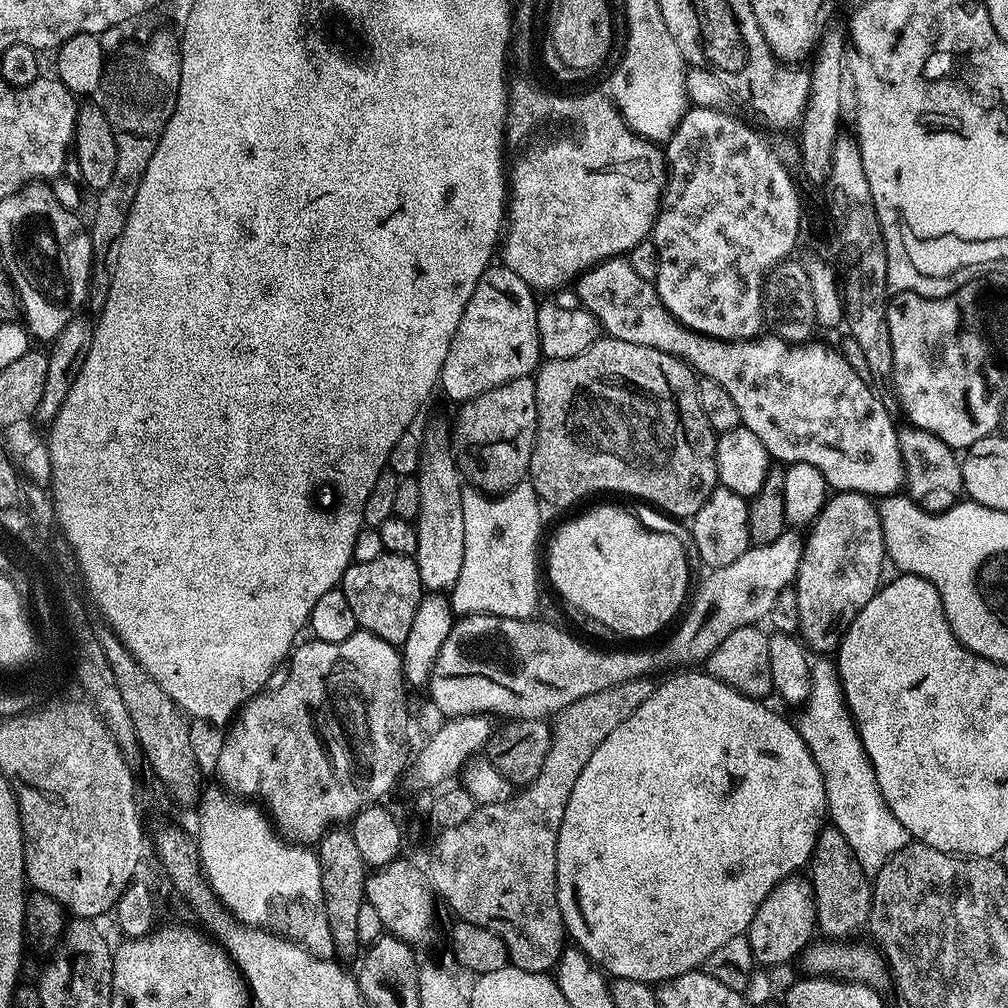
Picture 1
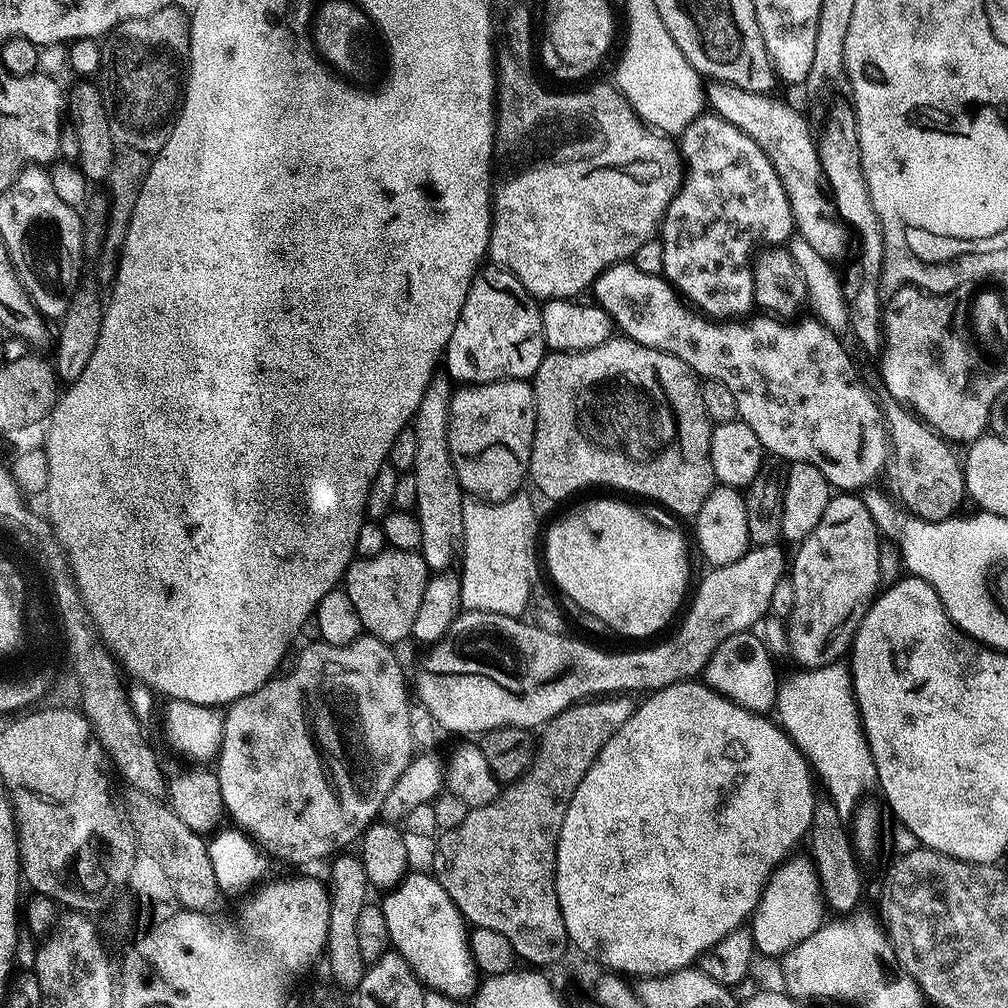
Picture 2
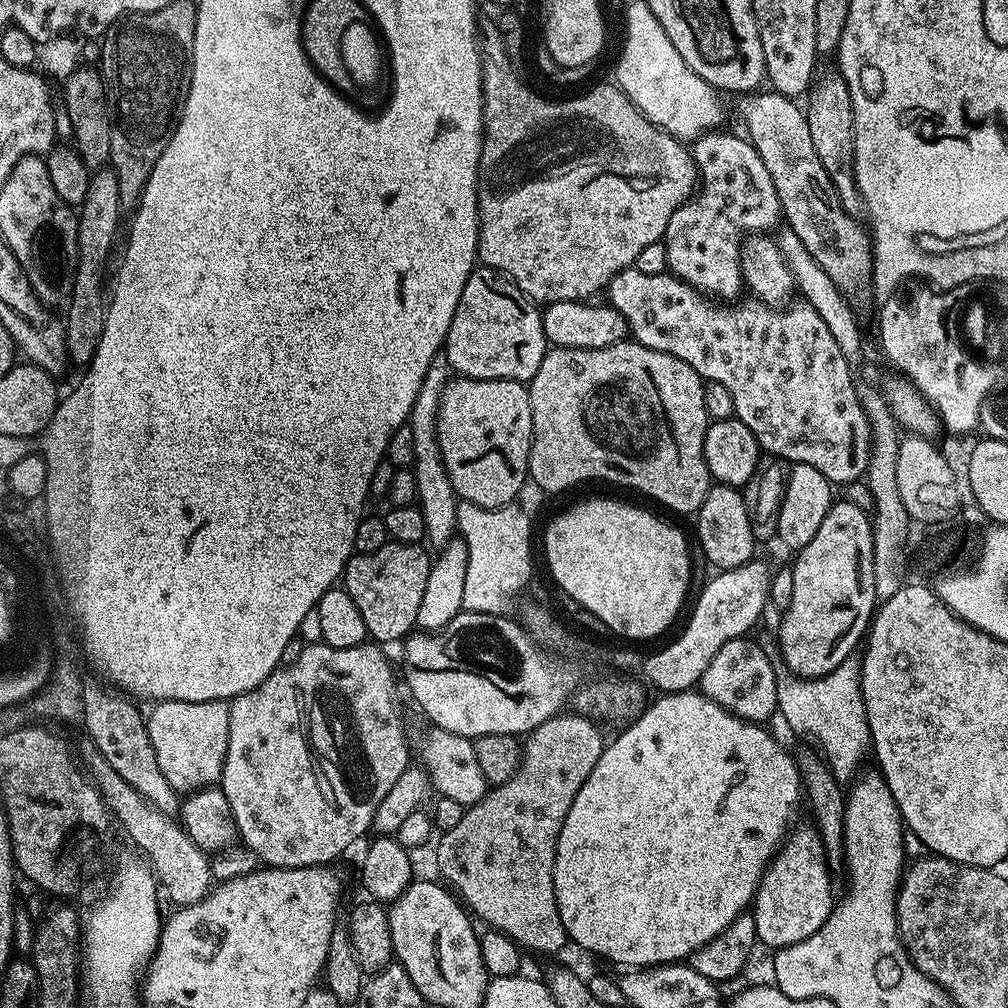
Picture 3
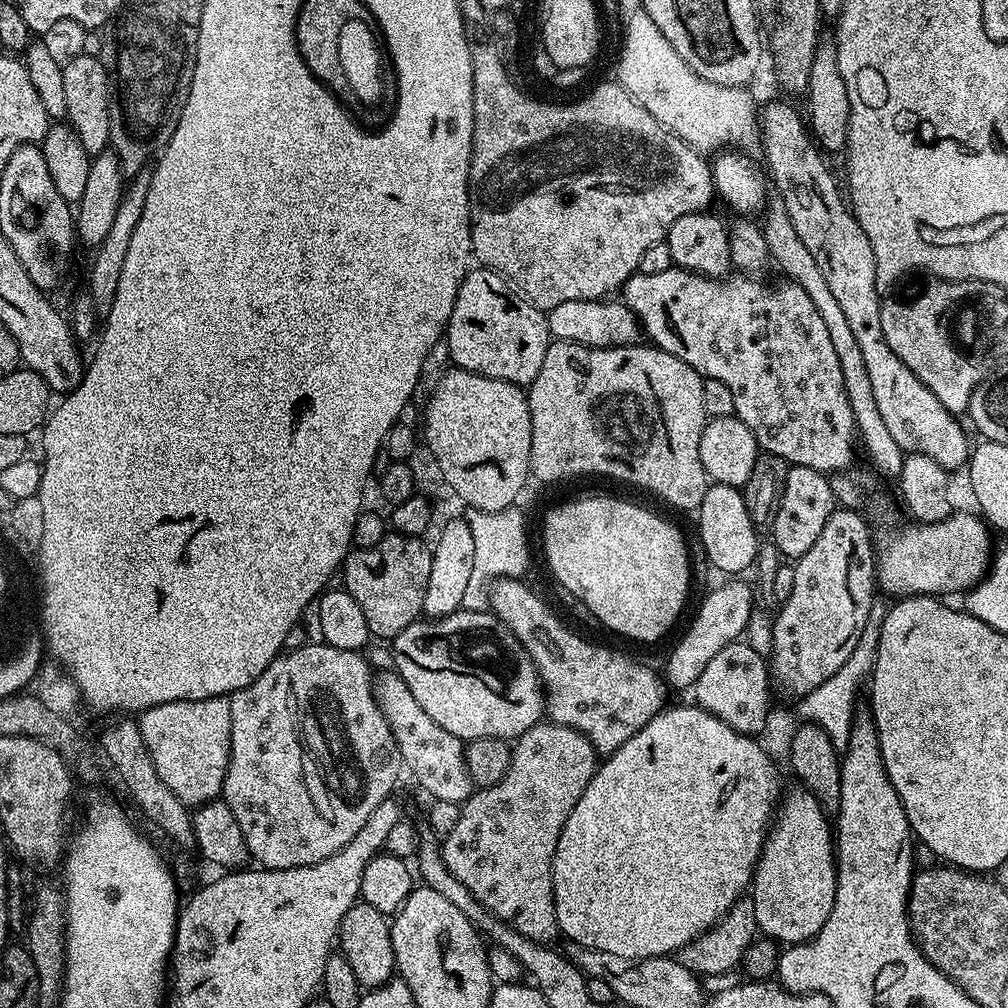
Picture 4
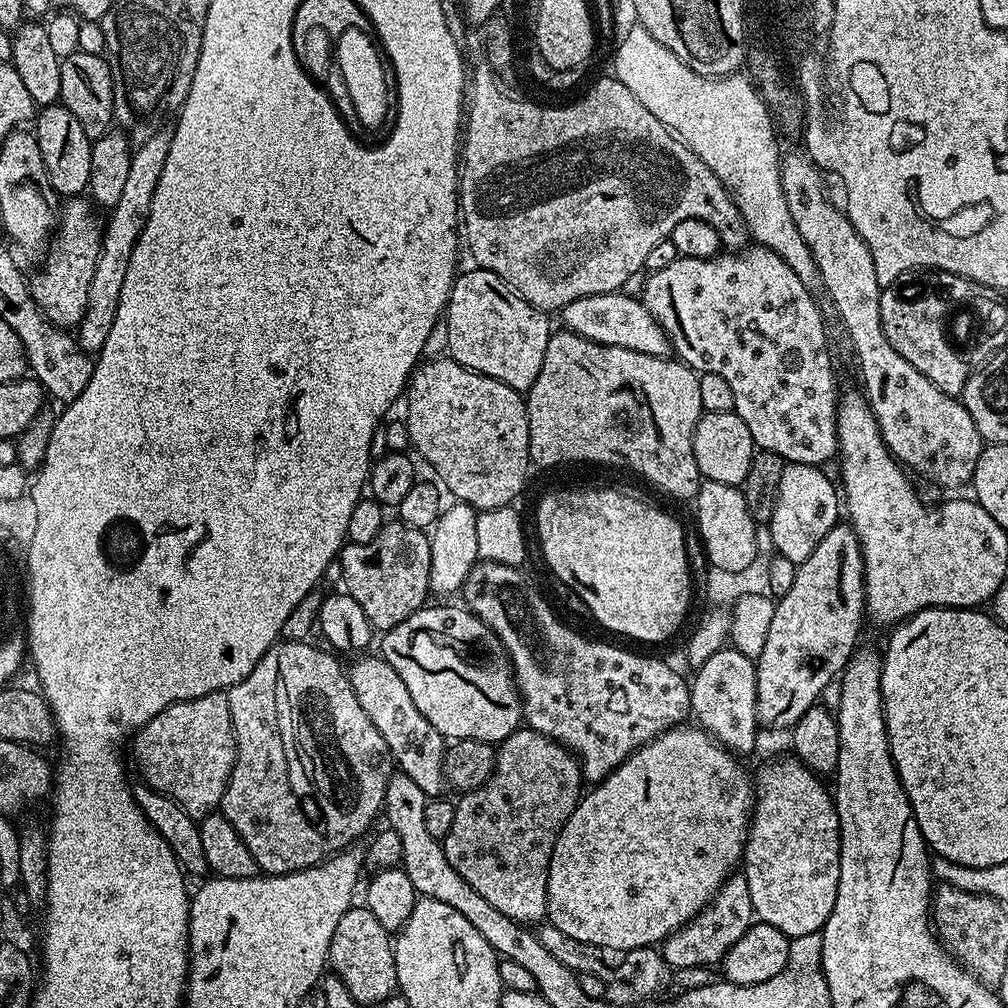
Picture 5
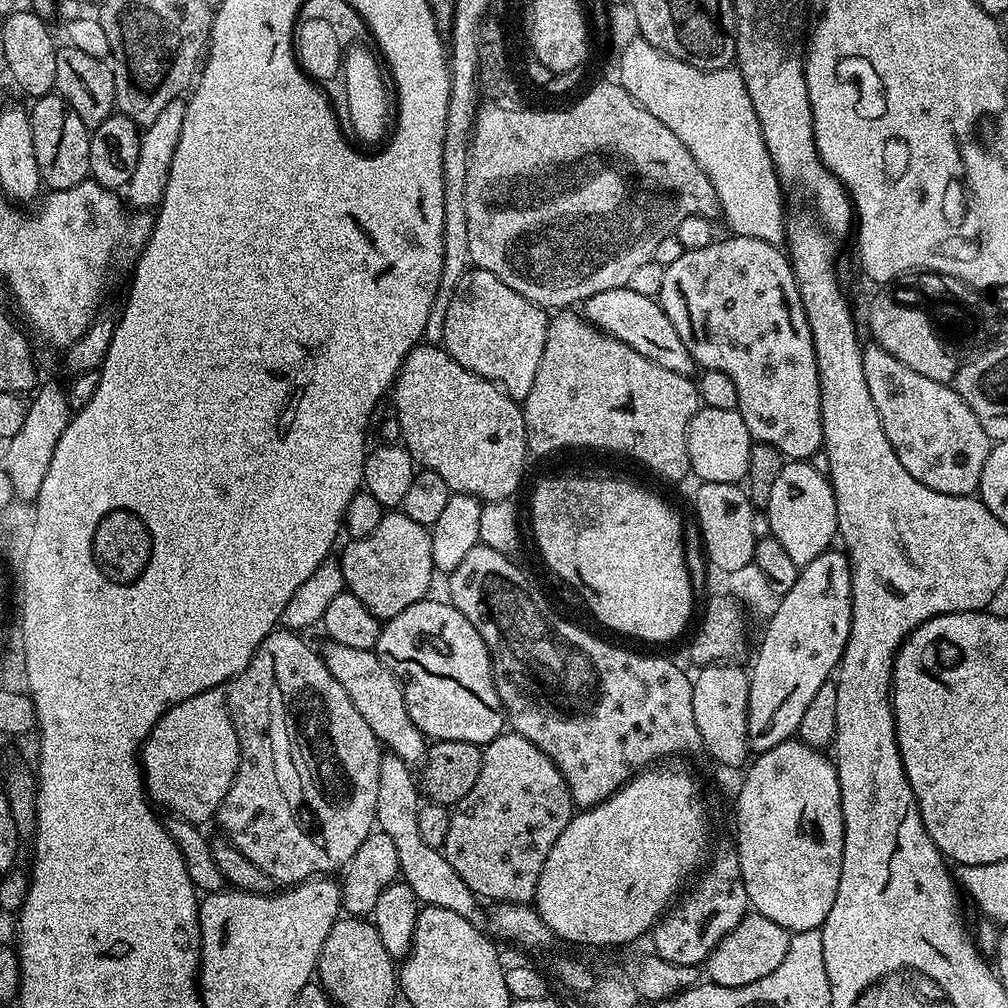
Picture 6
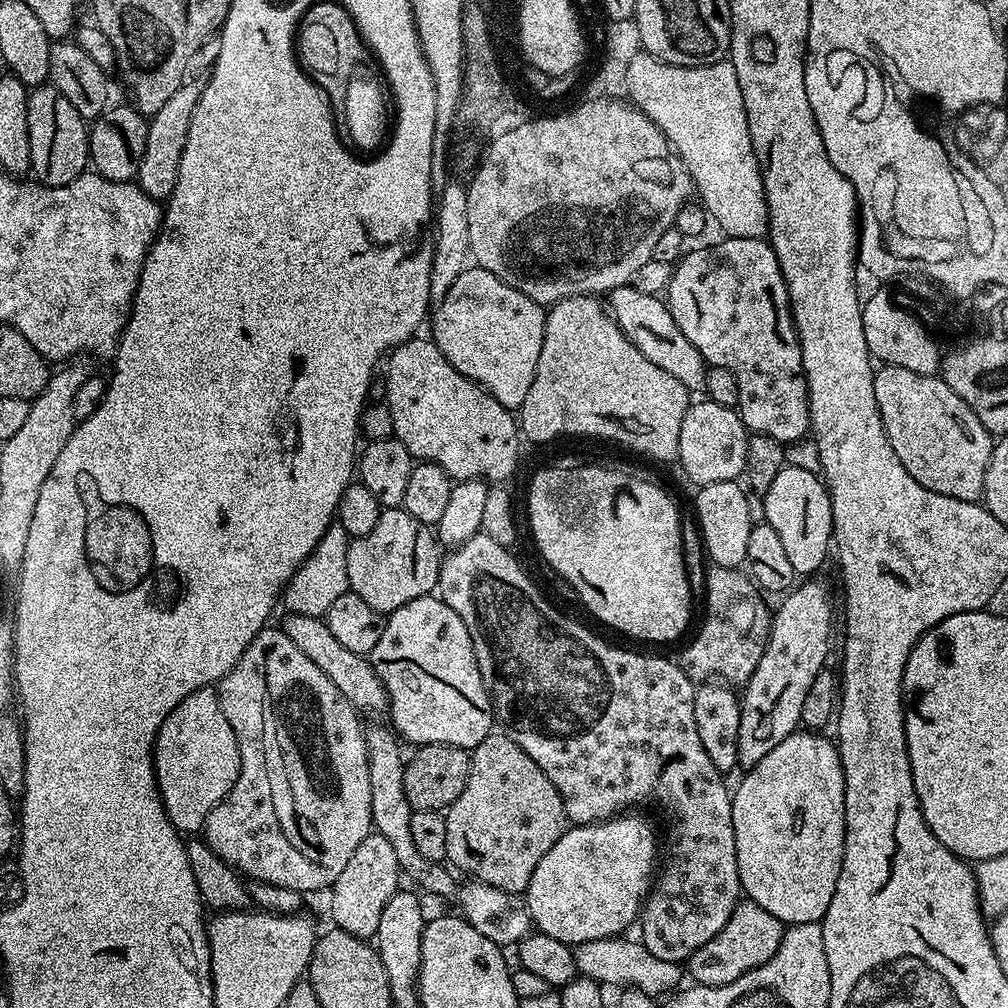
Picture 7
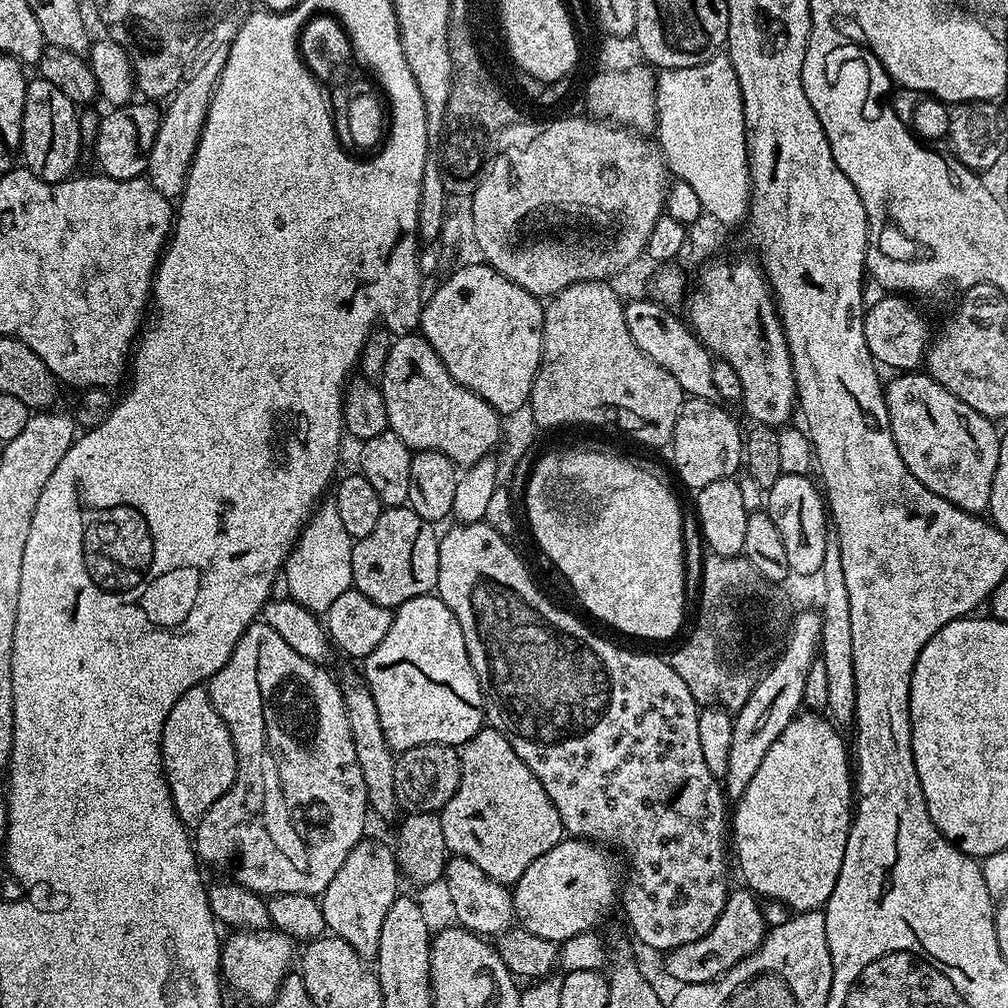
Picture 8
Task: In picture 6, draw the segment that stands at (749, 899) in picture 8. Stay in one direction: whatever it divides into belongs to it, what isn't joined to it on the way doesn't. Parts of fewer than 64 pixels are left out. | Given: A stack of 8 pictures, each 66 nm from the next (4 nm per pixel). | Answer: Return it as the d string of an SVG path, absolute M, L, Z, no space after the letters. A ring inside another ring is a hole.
M750 912L747 916L744 916L742 922L738 924L714 948L707 960L704 963L704 972L711 980L709 980L715 987L719 988L741 988L744 985L749 985L750 982L760 981L768 974L772 974L774 970L782 964L784 958L786 958L786 952L789 949L791 933L785 930L776 922L771 922L764 915L757 912Z

